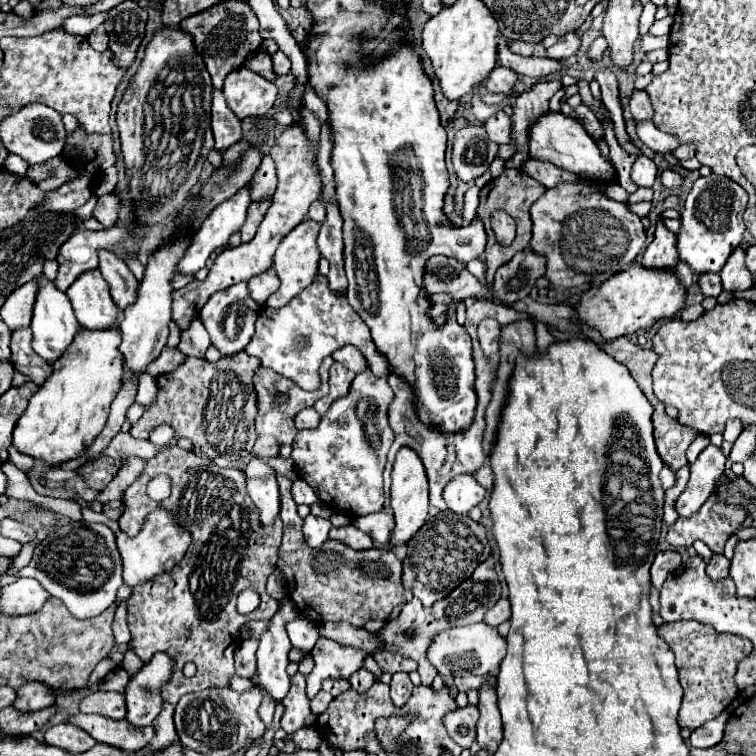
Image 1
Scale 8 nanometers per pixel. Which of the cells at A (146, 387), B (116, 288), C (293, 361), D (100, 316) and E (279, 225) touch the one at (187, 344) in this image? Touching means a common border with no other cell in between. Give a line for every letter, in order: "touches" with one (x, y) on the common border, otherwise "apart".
A: apart
B: apart
C: apart
D: apart
E: touches (189, 323)

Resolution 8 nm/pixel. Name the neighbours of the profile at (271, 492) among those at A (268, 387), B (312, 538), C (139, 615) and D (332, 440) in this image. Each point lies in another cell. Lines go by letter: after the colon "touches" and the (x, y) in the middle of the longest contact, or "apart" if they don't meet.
A: apart
B: apart
C: touches (256, 506)
D: apart

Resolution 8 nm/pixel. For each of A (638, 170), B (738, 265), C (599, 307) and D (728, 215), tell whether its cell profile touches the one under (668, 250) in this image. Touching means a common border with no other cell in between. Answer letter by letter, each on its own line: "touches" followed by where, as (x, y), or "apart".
A: apart
B: apart
C: touches (656, 269)
D: touches (676, 248)

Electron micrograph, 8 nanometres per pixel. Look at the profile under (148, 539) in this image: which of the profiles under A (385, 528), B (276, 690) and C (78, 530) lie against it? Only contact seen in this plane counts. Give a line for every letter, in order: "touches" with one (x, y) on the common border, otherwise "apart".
A: apart
B: apart
C: touches (120, 557)

